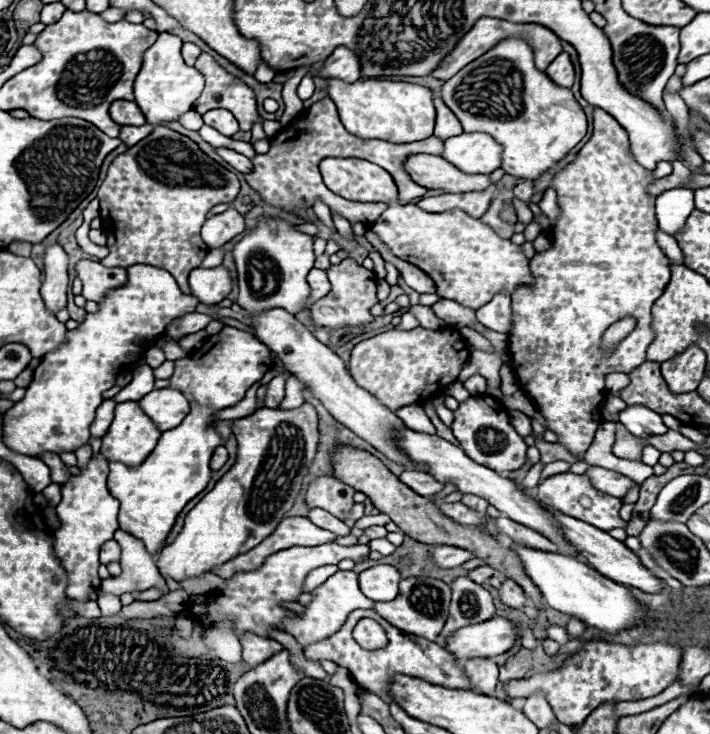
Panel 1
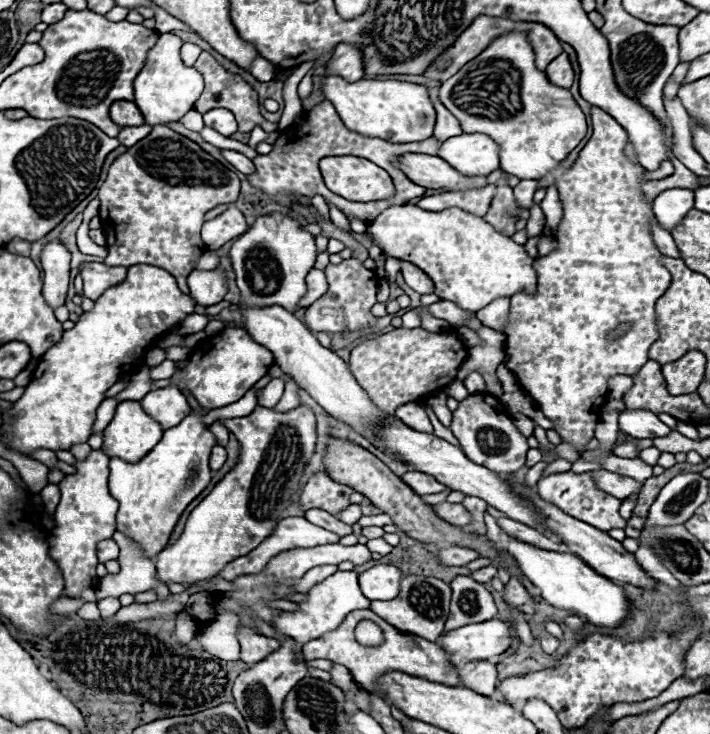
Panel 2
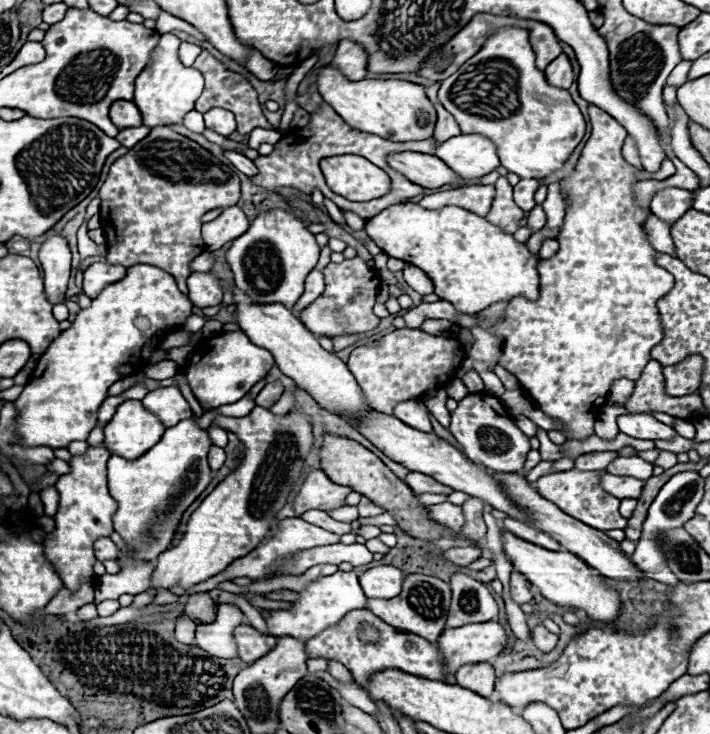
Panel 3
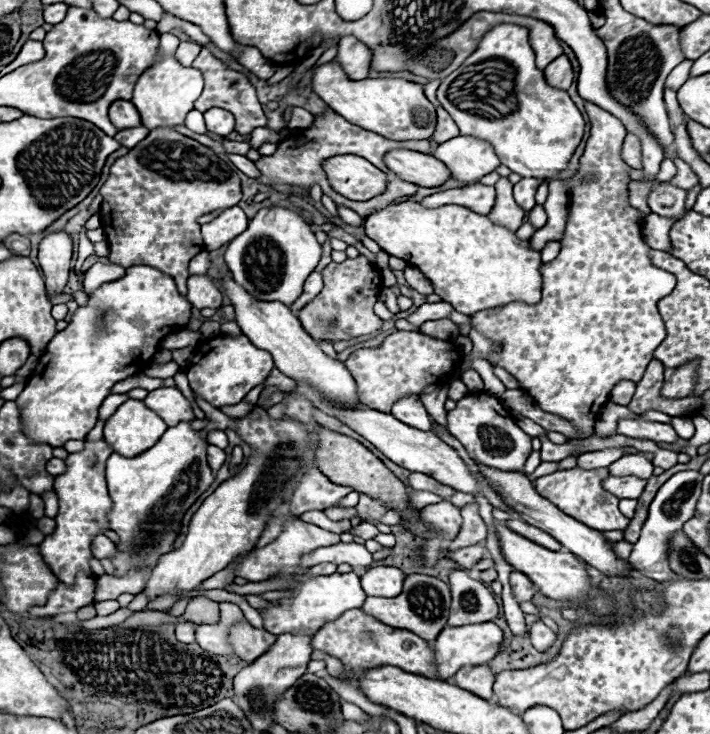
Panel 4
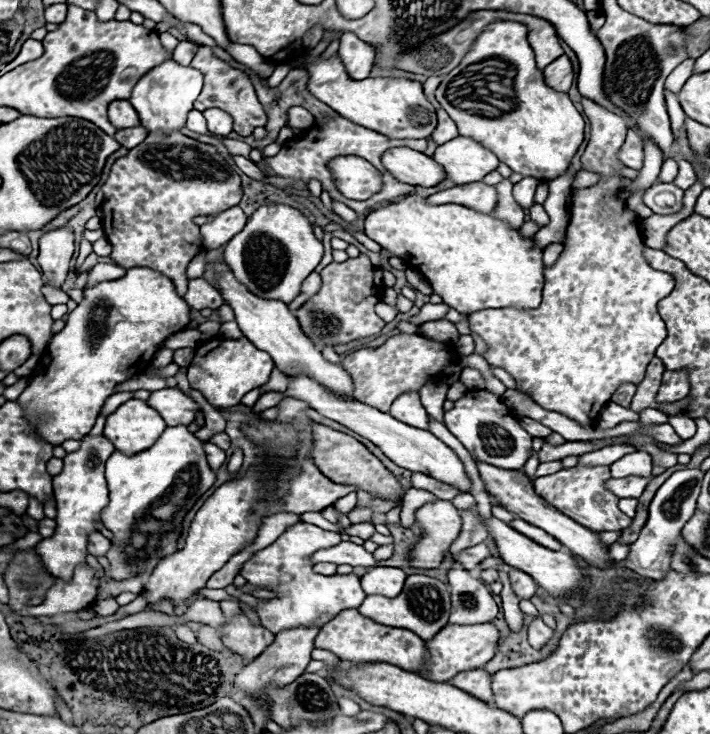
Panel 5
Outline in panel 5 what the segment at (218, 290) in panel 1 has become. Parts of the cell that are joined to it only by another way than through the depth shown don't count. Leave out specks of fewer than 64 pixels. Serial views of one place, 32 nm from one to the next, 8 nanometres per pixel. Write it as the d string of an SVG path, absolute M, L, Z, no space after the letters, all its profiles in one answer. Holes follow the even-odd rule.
M204 278L188 280L188 292L184 300L190 304L190 308L196 308L196 310L204 310L204 308L218 310L224 304L222 294Z

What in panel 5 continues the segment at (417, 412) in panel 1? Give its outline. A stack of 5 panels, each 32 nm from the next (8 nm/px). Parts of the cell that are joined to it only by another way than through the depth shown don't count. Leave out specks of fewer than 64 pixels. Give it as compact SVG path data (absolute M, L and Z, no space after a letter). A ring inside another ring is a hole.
M406 392L402 394L390 408L390 414L394 418L400 418L400 422L408 422L408 426L416 426L420 430L428 428L428 414L424 406L420 404L418 392Z

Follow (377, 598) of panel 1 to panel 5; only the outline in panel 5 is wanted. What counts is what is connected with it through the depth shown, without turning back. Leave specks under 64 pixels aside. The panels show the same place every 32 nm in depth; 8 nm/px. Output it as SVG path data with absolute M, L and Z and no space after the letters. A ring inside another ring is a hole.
M378 566L368 570L360 580L362 580L362 588L366 594L378 594L378 596L386 596L386 598L396 598L402 592L406 574L398 568L398 570L382 570L386 566Z

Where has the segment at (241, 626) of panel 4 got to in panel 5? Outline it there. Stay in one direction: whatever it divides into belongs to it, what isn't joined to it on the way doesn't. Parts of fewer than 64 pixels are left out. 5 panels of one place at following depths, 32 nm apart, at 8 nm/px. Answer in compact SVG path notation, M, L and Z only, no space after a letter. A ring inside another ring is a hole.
M244 612L222 626L222 634L224 644L246 660L254 660L256 656L260 656L262 650L266 650L274 640L272 632L262 626L254 626Z

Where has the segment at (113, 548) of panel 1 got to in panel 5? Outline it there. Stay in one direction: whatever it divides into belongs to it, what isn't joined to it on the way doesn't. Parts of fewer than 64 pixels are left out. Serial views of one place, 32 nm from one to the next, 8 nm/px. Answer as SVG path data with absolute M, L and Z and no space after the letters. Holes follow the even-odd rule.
M96 532L96 534L90 534L90 542L88 542L88 552L92 554L92 556L96 556L96 558L100 558L100 556L106 556L106 552L112 548L112 544L110 544L110 540L106 538L106 536L102 536L100 532Z

